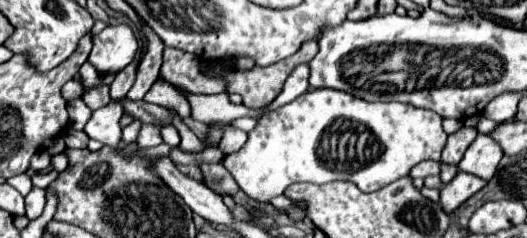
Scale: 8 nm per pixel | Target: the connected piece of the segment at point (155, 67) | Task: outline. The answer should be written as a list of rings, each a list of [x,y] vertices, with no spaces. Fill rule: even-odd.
[[[144,25],[144,33],[148,37],[148,51],[146,51],[144,59],[140,61],[136,83],[132,85],[132,89],[126,95],[126,99],[130,99],[130,101],[140,101],[146,95],[150,85],[158,79],[158,71],[162,65],[162,51],[164,51],[162,41],[158,41],[154,37],[154,33],[150,33],[150,29],[146,29],[146,25]]]

